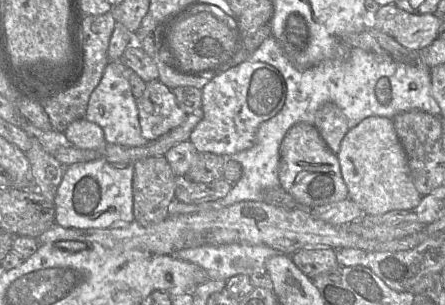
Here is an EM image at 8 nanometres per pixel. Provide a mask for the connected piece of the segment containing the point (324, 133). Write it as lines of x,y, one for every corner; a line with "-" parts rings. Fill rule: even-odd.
324,103
316,112
313,124
329,149
337,155
341,142
349,131
343,111
334,103

